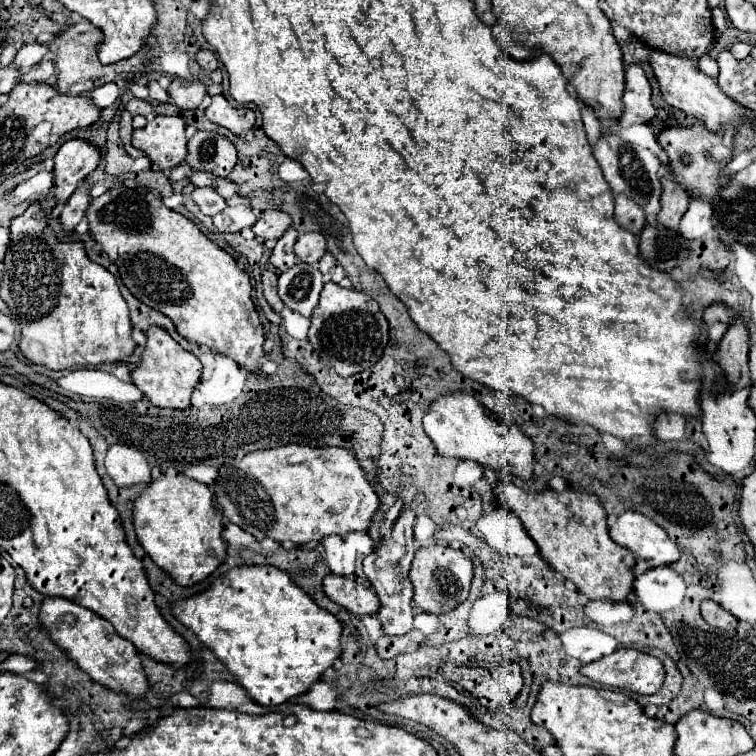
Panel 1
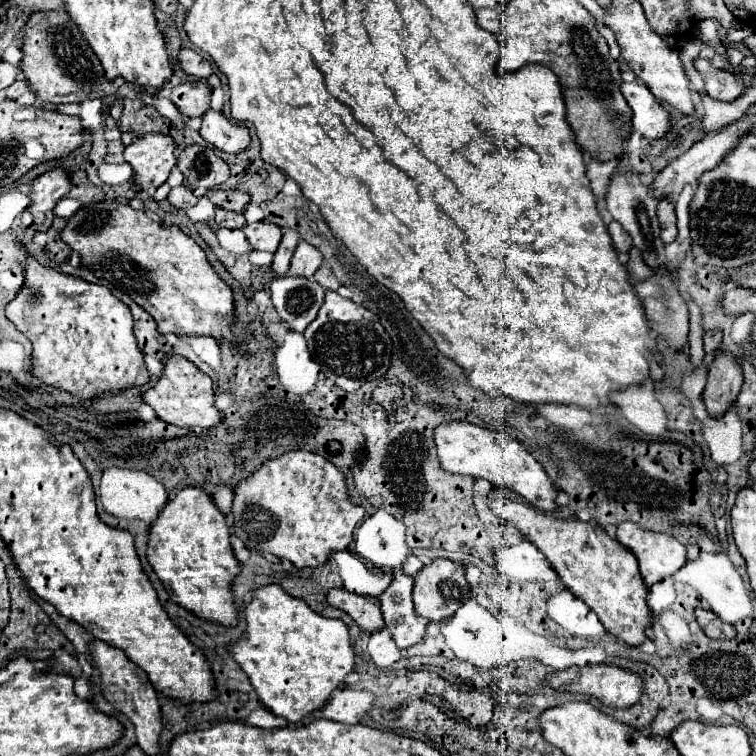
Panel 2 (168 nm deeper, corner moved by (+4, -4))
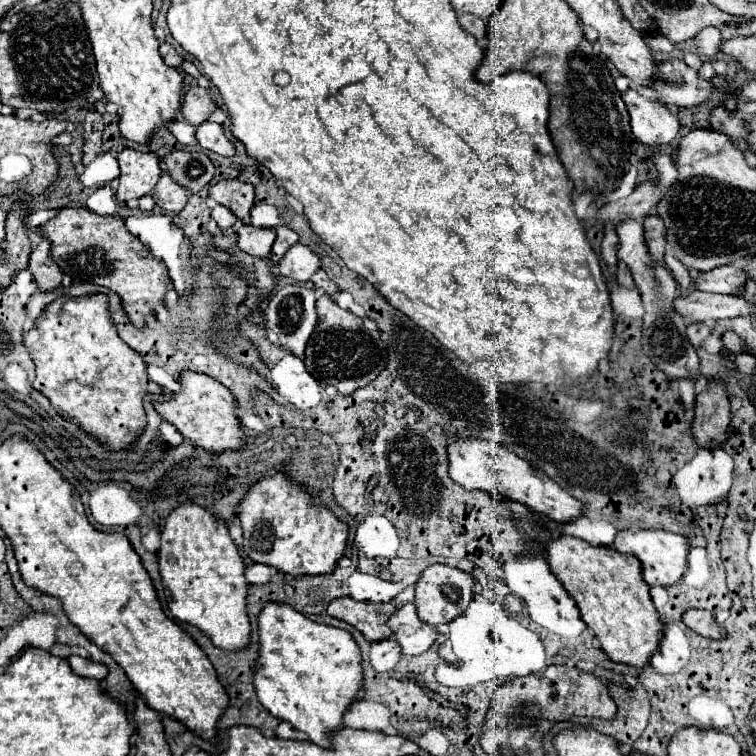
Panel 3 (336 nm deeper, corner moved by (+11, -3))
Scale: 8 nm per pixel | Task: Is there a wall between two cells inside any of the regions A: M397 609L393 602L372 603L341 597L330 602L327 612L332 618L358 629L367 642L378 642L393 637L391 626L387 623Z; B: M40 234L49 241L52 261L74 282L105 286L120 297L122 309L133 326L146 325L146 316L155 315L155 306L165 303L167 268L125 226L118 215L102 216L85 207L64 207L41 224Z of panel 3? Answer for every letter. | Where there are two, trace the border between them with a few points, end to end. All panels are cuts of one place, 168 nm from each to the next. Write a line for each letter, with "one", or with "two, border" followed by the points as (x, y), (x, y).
A: one
B: one

